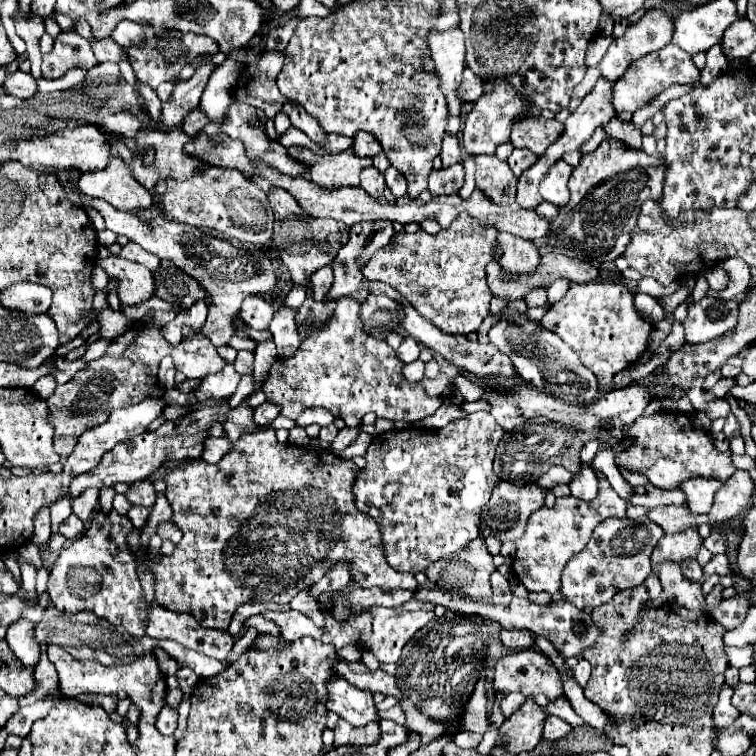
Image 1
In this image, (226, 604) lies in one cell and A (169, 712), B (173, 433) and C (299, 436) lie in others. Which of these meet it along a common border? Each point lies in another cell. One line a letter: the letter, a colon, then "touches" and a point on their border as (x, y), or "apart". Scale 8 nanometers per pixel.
A: apart
B: touches (192, 458)
C: touches (299, 446)

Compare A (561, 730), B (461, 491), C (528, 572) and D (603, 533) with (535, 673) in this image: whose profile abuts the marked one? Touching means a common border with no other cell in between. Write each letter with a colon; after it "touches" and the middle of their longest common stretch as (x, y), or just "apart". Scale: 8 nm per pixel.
A: apart
B: apart
C: apart
D: apart

